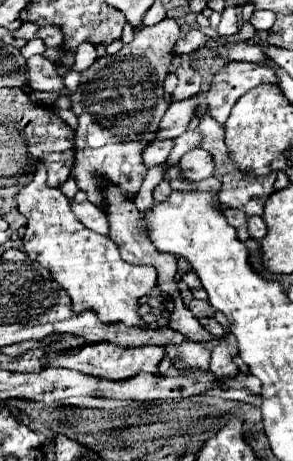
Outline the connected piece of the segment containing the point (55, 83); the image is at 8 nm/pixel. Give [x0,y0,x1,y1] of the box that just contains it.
[28,19,180,207]

